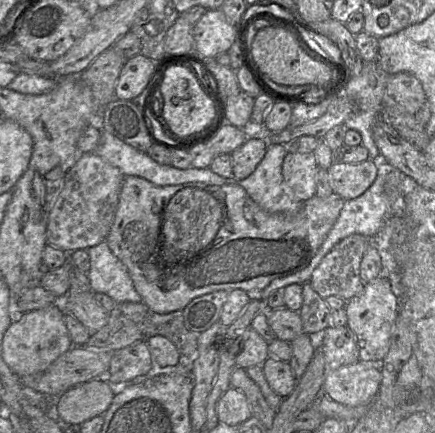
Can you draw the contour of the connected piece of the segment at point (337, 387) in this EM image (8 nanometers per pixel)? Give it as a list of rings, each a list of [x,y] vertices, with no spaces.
[[[358,360],[328,371],[322,392],[346,406],[369,406],[379,391],[381,381],[380,363]]]

